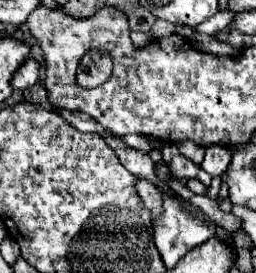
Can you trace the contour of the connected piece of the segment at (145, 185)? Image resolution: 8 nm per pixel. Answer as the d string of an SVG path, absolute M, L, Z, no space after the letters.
M142 178L136 180L136 188L138 188L138 196L142 198L144 206L150 208L150 210L152 210L152 216L156 218L158 212L162 212L162 198L160 198L158 188L152 186L152 182L142 180Z

